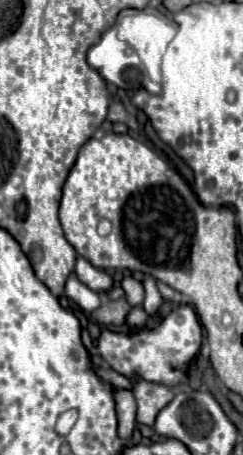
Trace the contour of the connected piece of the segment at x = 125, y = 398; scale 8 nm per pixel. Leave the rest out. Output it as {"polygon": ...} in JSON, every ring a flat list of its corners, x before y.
{"polygon":[[117,389,115,403,117,403,117,417,119,417,119,439,129,439,133,435,135,425,137,425,135,397,131,391]]}

